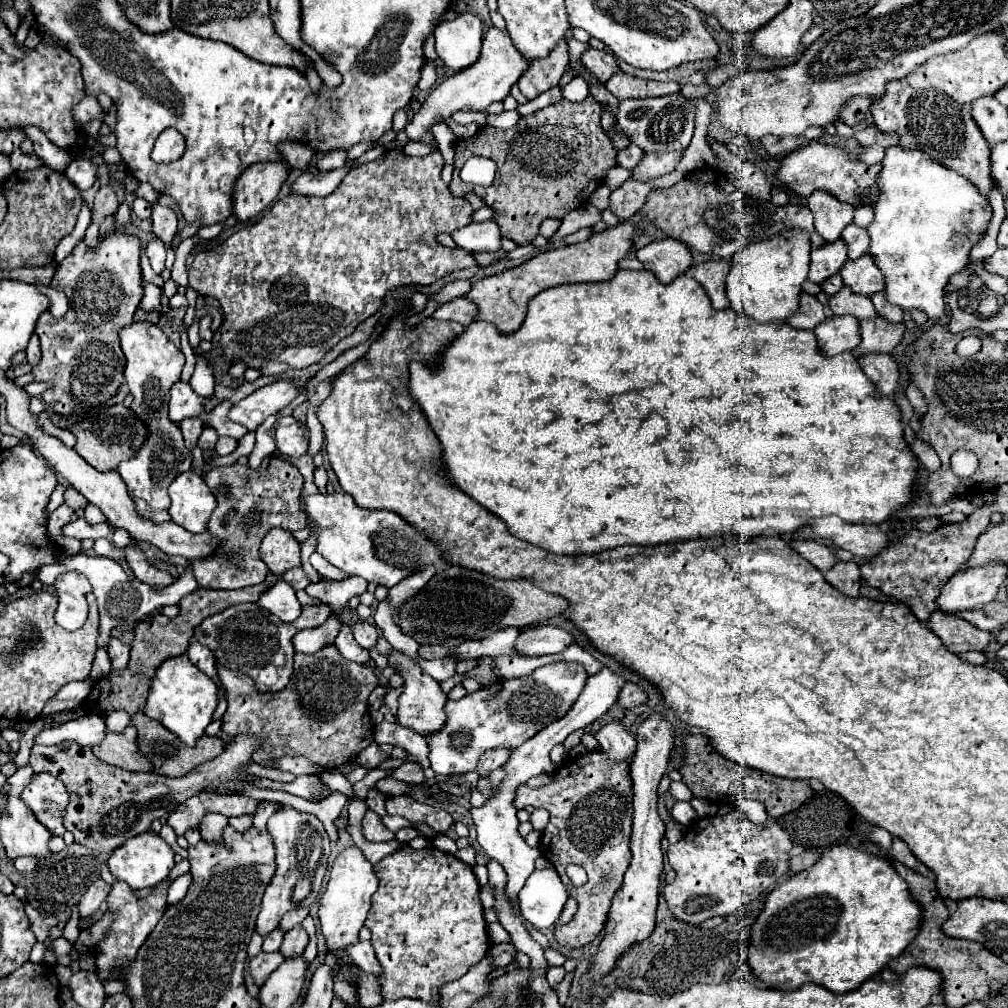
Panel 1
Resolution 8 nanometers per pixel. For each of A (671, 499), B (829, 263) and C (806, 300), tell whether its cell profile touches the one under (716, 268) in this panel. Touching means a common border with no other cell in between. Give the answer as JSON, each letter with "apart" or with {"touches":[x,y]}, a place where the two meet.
{"A":{"touches":[706,292]},"B":"apart","C":"apart"}

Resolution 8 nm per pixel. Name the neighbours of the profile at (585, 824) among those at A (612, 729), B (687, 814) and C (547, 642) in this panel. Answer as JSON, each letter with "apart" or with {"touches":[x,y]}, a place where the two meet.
{"A":{"touches":[613,760]},"B":"apart","C":"apart"}

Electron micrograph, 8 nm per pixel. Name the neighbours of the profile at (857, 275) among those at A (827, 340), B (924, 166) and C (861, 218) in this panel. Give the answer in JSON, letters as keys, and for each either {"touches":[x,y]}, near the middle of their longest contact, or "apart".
{"A":"apart","B":{"touches":[878,268]},"C":"apart"}

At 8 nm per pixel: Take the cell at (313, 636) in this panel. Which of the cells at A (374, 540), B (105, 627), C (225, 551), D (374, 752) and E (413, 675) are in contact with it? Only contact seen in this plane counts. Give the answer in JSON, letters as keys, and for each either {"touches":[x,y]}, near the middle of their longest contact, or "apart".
{"A":"apart","B":"apart","C":"apart","D":"apart","E":"apart"}

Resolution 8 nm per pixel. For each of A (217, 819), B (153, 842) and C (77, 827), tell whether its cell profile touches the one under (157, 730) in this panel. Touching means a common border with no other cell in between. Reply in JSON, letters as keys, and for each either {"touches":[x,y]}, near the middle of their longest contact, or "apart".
{"A":"apart","B":"apart","C":{"touches":[189,770]}}

